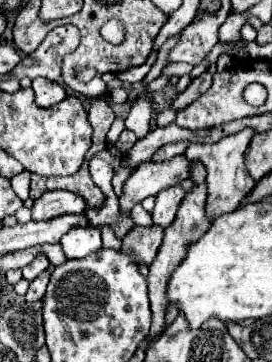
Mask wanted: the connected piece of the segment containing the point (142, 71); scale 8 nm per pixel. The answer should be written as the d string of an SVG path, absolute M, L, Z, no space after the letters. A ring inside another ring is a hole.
M152 50L150 55L147 58L147 61L138 67L131 67L123 72L117 74L117 77L123 81L133 84L135 82L140 82L149 72L149 69L152 67L152 64L155 63L157 59L158 51Z

